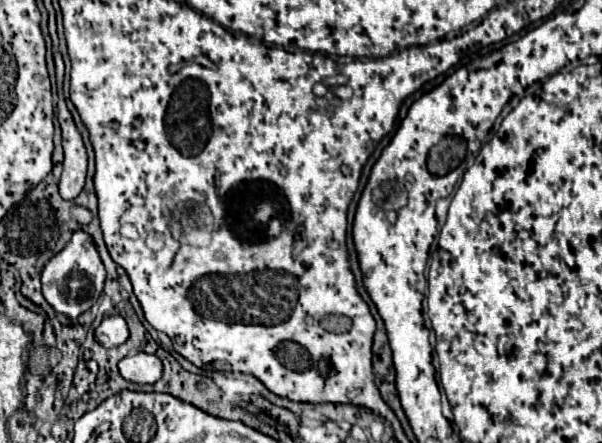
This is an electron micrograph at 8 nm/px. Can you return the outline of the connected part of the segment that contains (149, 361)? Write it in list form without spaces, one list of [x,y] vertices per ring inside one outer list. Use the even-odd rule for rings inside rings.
[[[138,352],[118,362],[120,374],[136,384],[154,384],[162,376],[162,360],[154,354]]]

